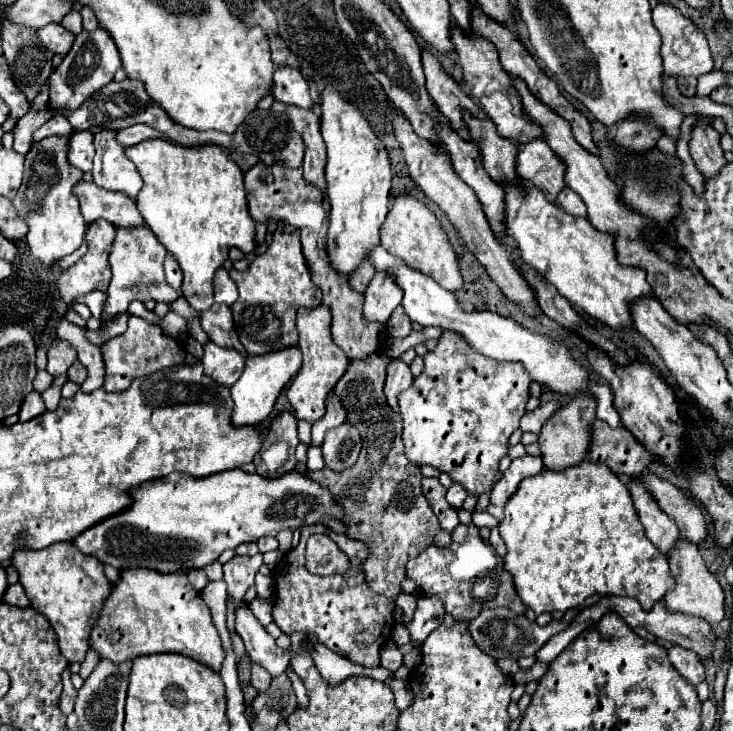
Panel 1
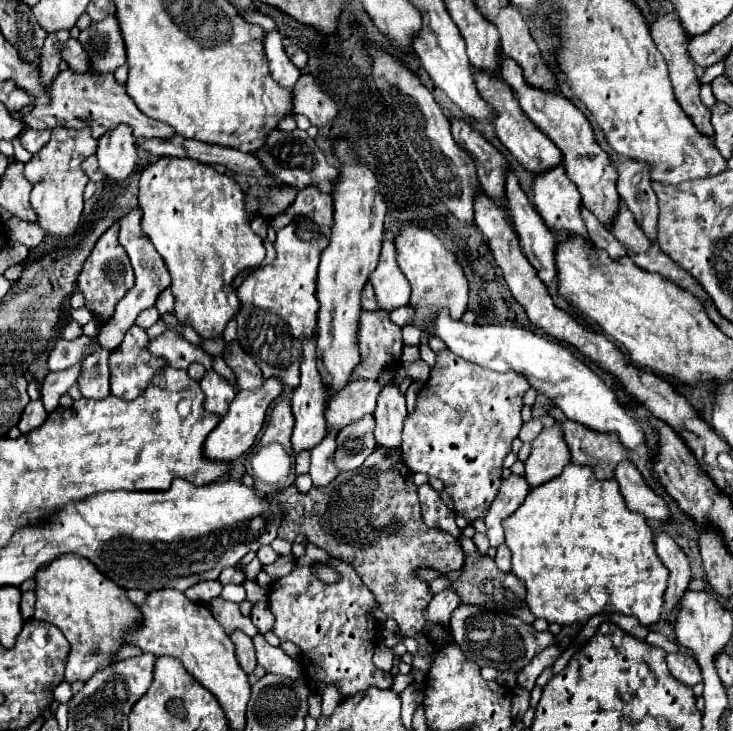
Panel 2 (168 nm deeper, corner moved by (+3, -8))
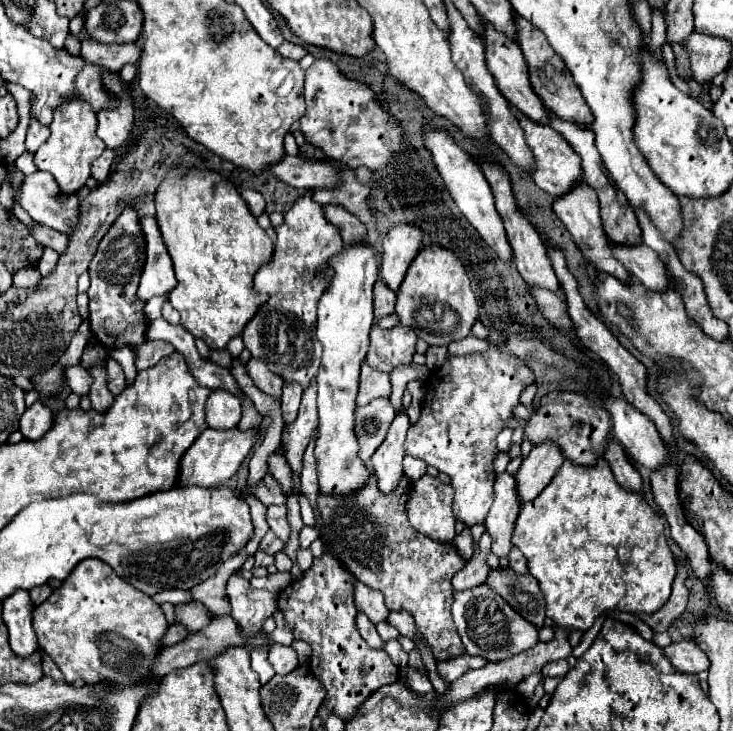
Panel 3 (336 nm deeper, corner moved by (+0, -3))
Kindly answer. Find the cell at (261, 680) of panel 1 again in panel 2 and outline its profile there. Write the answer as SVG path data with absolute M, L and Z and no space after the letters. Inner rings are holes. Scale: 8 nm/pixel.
M234 629L234 633L230 633L230 639L236 645L236 657L238 657L240 667L244 671L252 671L256 667L256 655L254 655L252 639L244 631L240 631L240 629Z

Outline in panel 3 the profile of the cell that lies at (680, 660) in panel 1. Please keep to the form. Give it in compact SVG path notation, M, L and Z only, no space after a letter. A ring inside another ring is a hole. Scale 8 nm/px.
M673 642L665 648L665 656L679 672L685 674L699 674L701 670L709 668L709 658L695 642Z

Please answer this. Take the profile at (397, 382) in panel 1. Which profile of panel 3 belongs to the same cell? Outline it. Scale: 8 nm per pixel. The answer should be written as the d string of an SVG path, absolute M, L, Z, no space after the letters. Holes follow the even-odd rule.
M405 410L397 412L389 430L387 430L387 436L383 440L383 444L375 450L371 462L373 462L373 472L377 474L377 480L379 480L379 488L383 494L389 494L391 490L395 490L397 482L401 480L403 476L403 442L405 442L405 434L409 430L411 422L409 422L409 416Z

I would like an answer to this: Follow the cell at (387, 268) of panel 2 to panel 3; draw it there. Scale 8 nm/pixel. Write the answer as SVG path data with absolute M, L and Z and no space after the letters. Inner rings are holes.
M399 224L391 228L383 238L383 260L379 276L393 292L399 290L411 260L421 248L421 236L421 230L417 230L415 226Z

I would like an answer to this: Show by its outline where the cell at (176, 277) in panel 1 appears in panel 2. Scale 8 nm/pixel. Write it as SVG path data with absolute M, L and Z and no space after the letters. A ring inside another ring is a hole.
M166 289L166 291L160 293L160 297L158 297L158 301L156 301L156 309L160 311L160 315L168 315L168 313L172 311L172 307L174 307L174 297L172 297L172 293Z

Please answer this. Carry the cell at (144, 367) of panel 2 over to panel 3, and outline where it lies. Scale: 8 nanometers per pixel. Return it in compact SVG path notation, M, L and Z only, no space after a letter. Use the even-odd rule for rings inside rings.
M113 358L107 360L107 376L109 376L109 390L113 396L121 394L125 388L127 388L127 380L125 380L125 374L121 370L121 364Z

